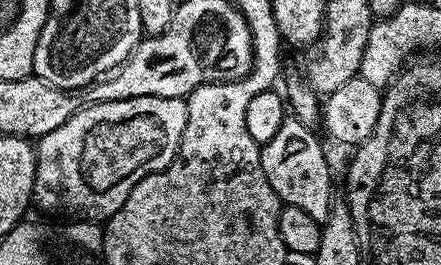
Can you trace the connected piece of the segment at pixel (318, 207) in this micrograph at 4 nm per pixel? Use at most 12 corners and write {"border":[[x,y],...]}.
{"border":[[287,116],[261,146],[279,202],[322,223],[330,165],[311,126]]}

